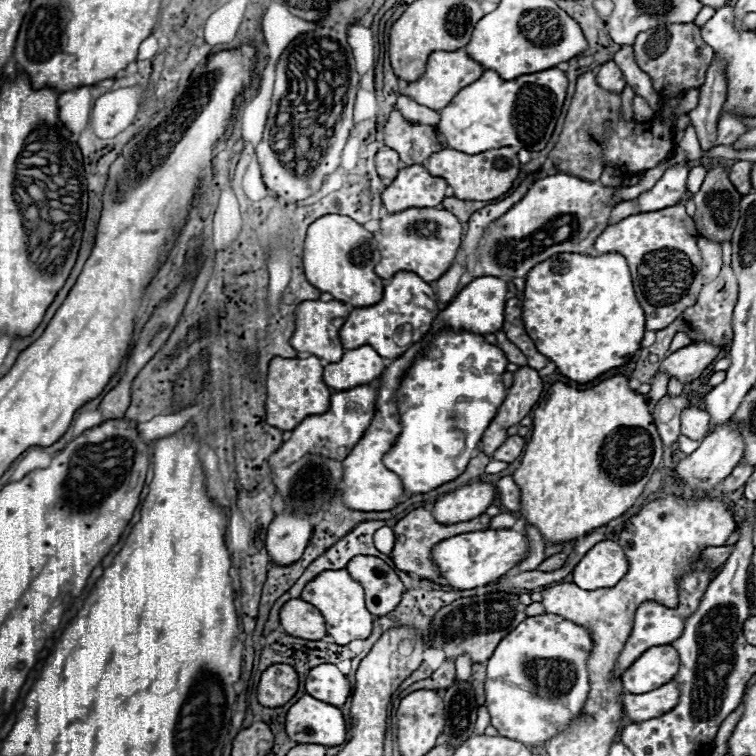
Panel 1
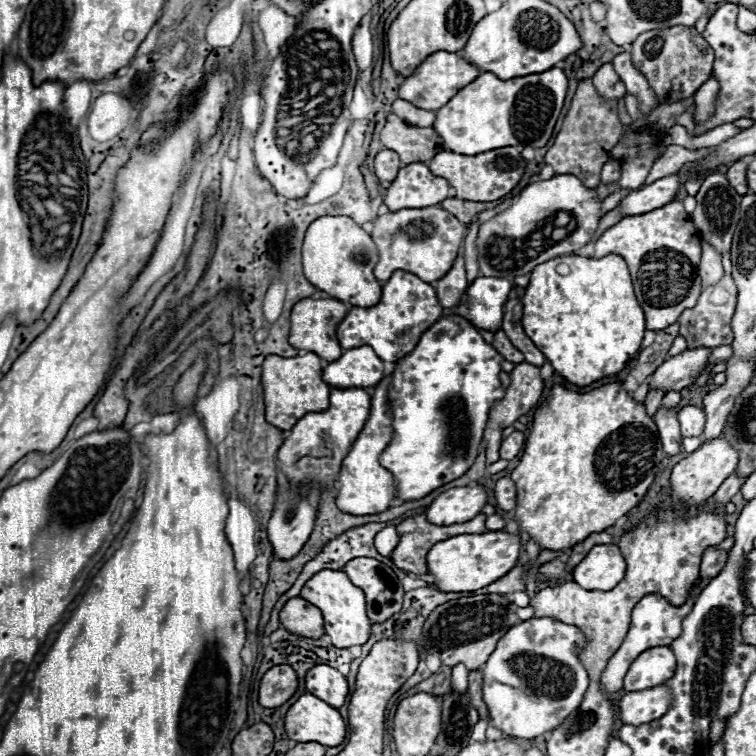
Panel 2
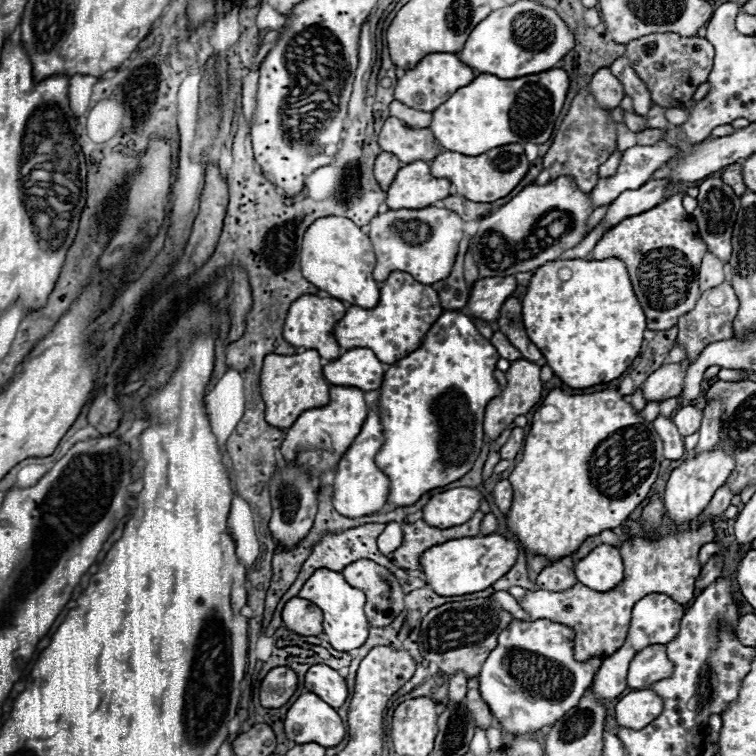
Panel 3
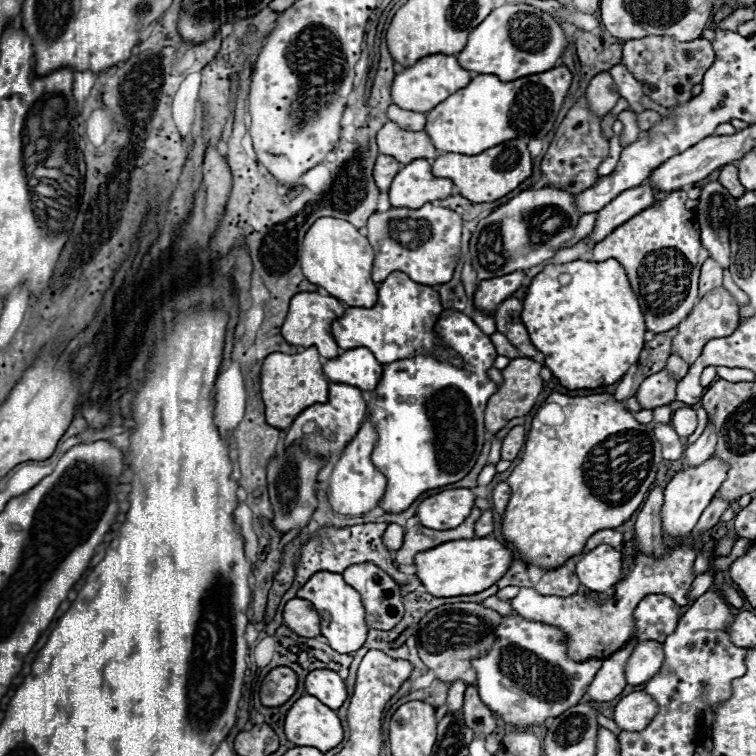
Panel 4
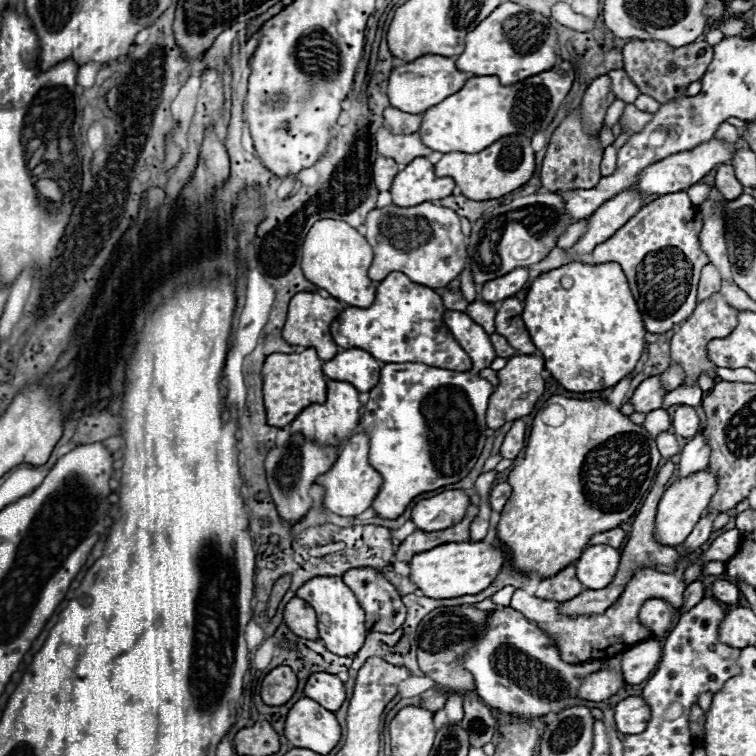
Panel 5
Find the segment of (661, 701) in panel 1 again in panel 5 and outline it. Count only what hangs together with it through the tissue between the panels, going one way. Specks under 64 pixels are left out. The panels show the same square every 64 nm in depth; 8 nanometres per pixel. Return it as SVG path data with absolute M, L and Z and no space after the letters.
M630 696L616 706L616 728L622 734L638 734L650 720L650 708L642 696Z

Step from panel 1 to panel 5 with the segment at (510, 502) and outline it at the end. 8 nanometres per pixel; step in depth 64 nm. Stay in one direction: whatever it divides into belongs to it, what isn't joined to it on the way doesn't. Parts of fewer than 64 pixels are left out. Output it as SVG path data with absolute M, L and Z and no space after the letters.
M502 482L502 484L494 486L494 488L492 488L492 492L490 492L490 504L492 504L492 510L494 510L494 512L500 512L500 510L504 508L506 500L510 498L510 494L512 494L510 484Z

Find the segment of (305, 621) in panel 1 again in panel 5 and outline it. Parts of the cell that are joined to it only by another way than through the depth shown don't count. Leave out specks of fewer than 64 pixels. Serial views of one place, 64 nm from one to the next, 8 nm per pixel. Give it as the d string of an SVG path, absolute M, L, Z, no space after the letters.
M292 598L284 608L284 622L286 626L300 638L316 640L318 628L316 628L316 614L310 604L306 604L300 598Z

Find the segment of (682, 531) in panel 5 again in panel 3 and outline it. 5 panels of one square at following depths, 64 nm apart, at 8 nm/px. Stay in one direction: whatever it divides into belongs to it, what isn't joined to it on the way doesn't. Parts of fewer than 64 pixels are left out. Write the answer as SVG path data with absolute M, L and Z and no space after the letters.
M714 448L712 452L700 454L698 458L686 460L680 464L668 478L666 492L664 492L664 506L666 516L674 528L688 528L696 518L702 514L702 510L710 504L710 498L714 492L726 484L730 472L734 470L734 458L730 458L722 448Z

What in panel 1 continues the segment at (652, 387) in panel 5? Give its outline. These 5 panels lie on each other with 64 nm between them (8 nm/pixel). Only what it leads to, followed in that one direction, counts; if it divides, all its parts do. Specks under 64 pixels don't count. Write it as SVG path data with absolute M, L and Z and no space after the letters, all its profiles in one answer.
M696 342L696 344L690 344L686 348L670 354L660 364L660 370L666 372L668 378L676 378L682 384L690 384L720 354L720 350L722 350L722 346L714 346L708 342Z

